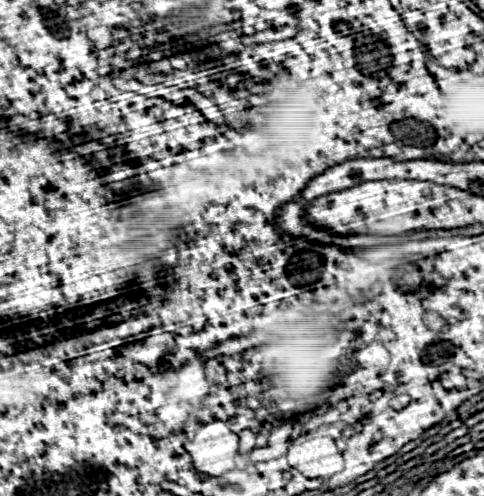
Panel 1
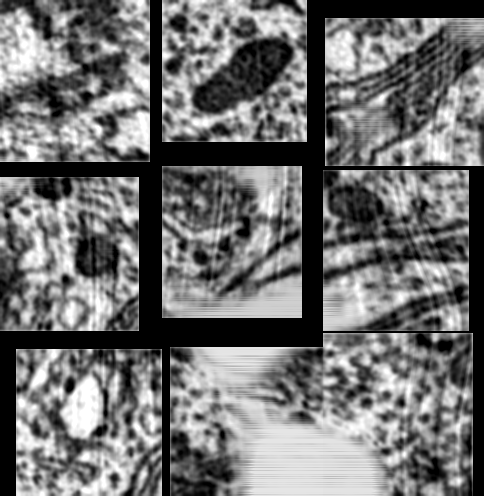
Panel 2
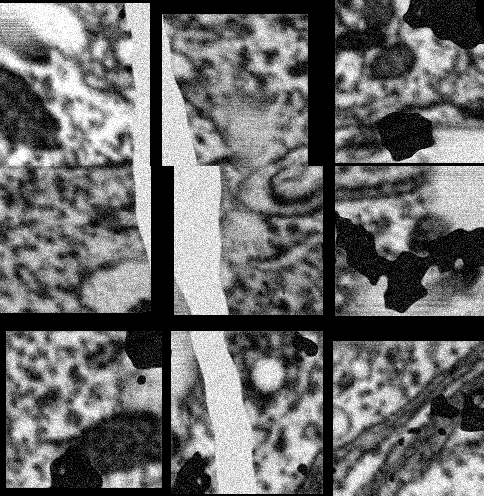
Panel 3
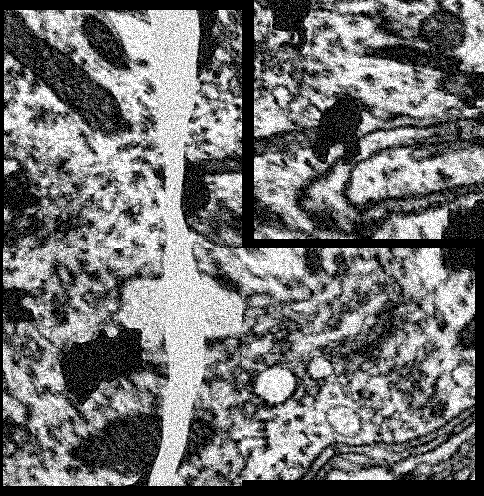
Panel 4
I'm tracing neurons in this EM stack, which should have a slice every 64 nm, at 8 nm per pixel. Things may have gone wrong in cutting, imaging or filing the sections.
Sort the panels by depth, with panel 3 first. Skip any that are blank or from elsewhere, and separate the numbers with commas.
3, 4, 2, 1

